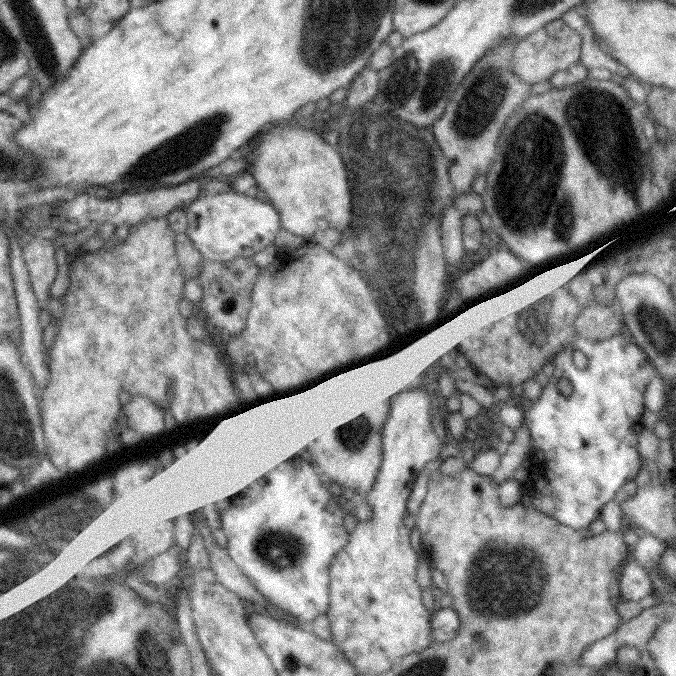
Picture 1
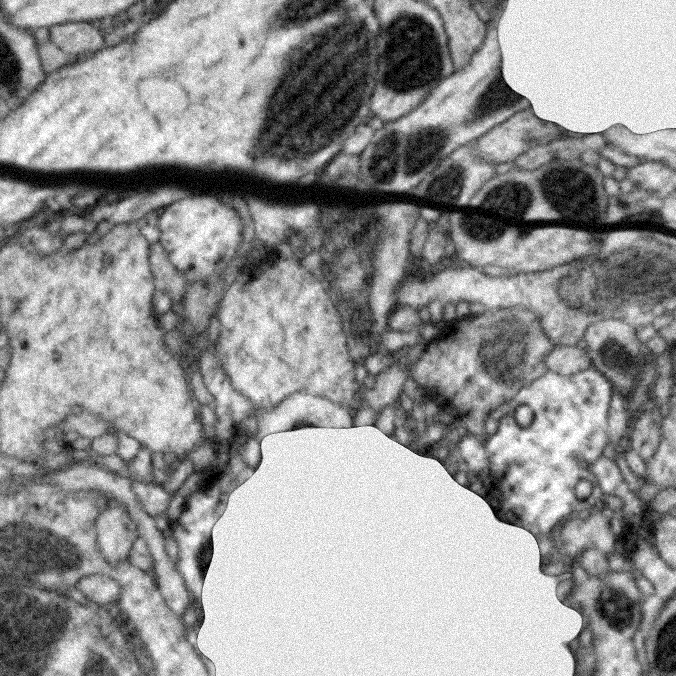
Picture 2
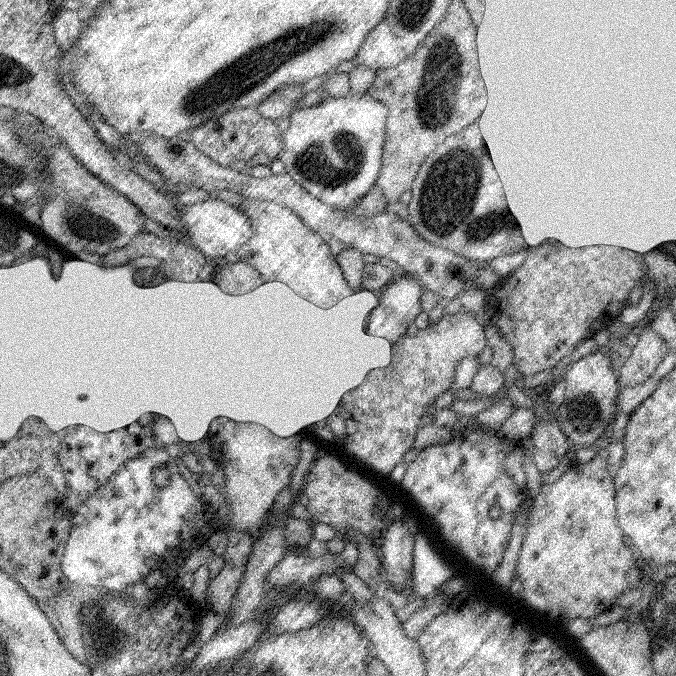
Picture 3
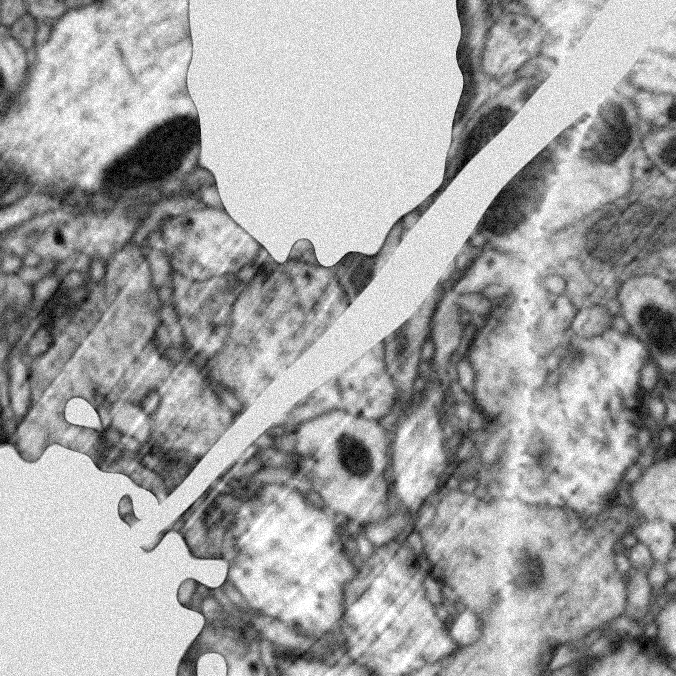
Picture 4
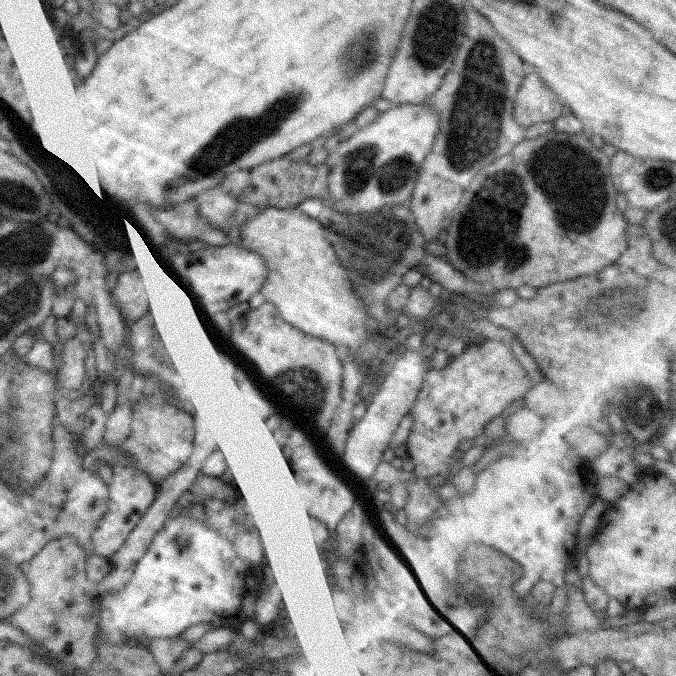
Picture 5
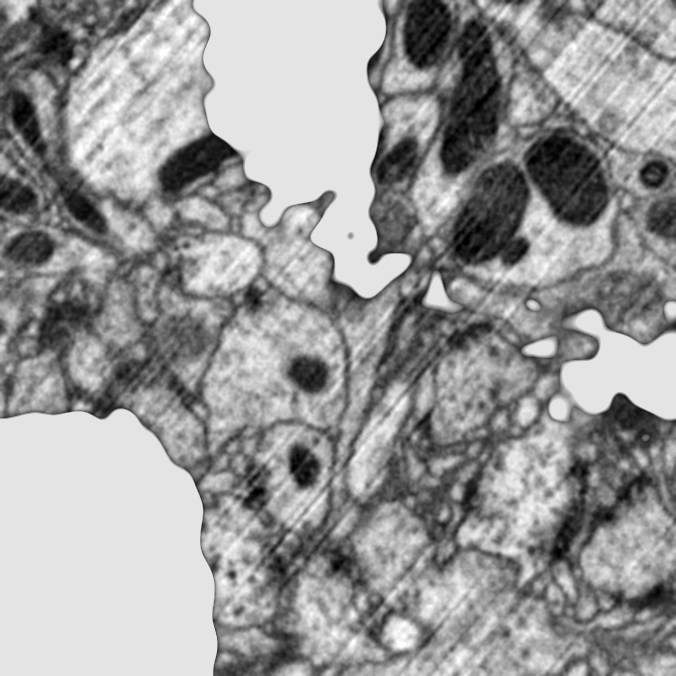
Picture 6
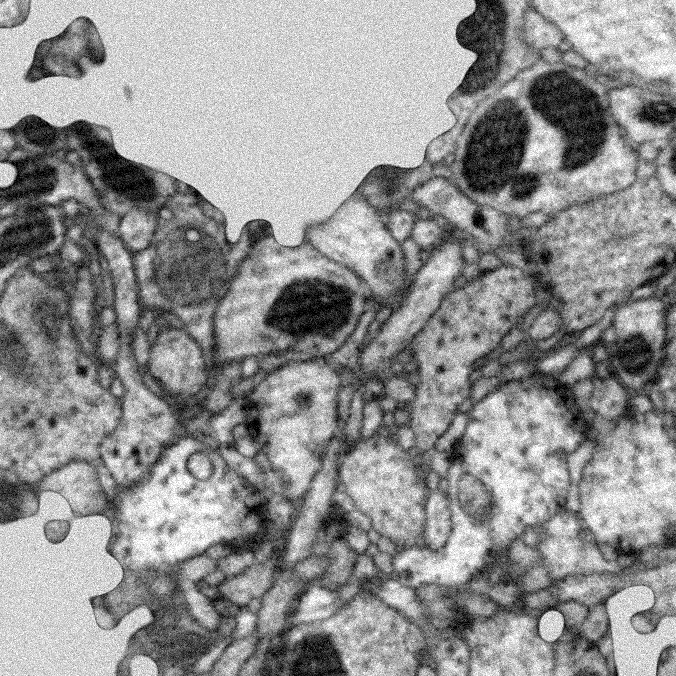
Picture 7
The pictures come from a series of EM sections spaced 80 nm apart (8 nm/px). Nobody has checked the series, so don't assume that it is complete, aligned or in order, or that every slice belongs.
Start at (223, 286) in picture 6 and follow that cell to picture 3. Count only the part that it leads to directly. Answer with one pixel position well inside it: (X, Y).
(216, 228)

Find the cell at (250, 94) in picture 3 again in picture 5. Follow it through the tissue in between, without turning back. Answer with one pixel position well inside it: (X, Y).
(299, 38)

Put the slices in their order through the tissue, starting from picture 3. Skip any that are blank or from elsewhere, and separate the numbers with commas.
3, 7, 5, 6, 4, 1, 2

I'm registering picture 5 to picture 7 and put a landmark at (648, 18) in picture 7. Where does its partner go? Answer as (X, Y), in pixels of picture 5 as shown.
(651, 81)

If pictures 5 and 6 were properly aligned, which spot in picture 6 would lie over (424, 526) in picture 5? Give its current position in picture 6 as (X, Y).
(429, 512)

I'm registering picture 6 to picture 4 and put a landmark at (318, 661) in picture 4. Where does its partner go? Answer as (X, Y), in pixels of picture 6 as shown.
(247, 662)

